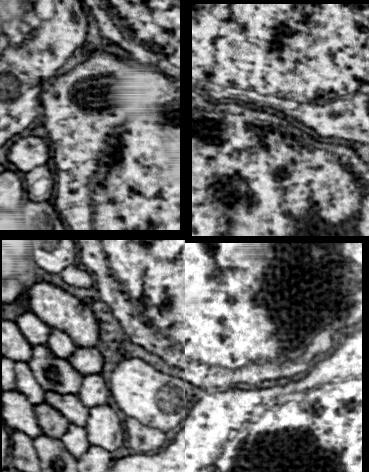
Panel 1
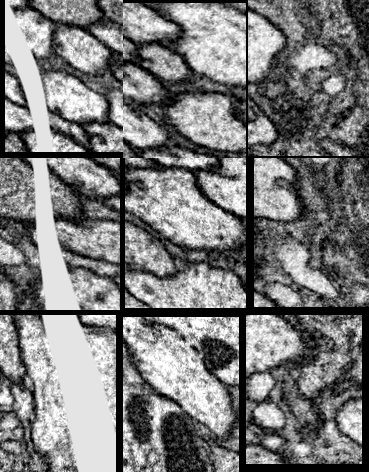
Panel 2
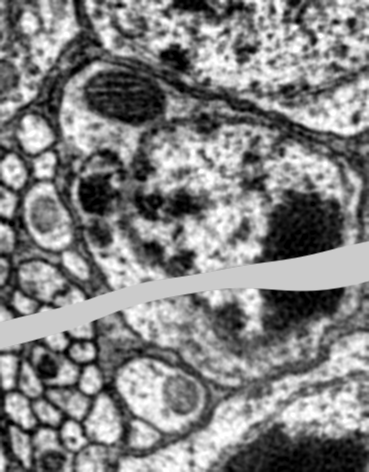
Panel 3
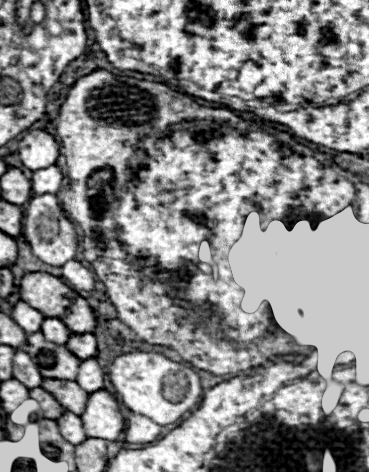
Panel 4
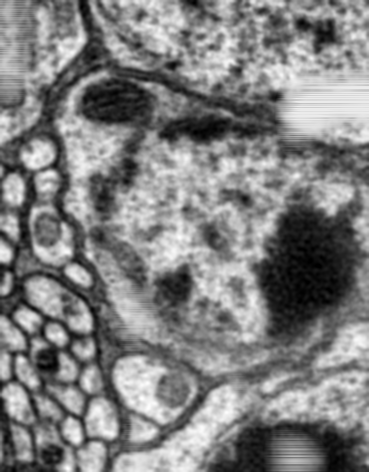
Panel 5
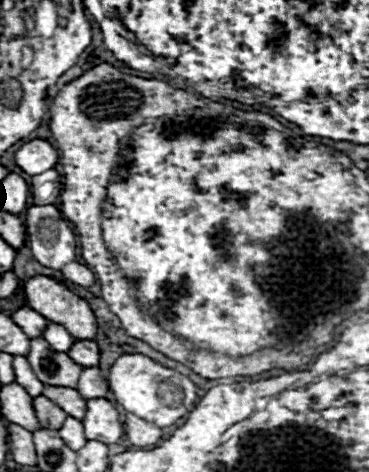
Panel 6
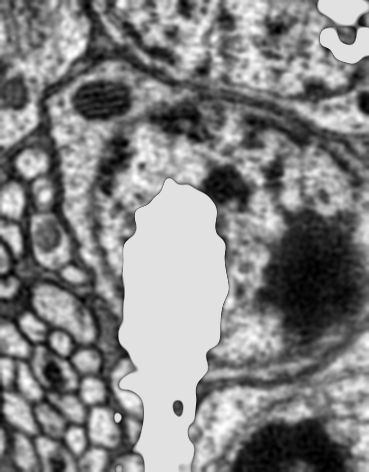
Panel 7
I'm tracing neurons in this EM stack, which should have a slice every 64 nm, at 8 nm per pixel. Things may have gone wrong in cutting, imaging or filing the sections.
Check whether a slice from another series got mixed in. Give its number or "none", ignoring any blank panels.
2

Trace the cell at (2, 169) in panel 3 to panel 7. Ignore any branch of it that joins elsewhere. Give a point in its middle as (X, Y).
(12, 201)

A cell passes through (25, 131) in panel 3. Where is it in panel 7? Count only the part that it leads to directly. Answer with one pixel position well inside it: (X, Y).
(33, 163)

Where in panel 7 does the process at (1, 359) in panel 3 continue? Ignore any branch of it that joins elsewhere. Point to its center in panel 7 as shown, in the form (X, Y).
(5, 369)

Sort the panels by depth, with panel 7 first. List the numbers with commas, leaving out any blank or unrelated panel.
7, 1, 6, 5, 4, 3

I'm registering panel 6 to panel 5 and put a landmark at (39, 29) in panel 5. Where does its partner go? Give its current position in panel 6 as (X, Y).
(39, 29)

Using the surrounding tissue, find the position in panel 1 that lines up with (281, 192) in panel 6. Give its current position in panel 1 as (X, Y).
(288, 196)

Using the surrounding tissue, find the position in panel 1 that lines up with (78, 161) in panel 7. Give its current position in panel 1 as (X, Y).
(73, 154)

